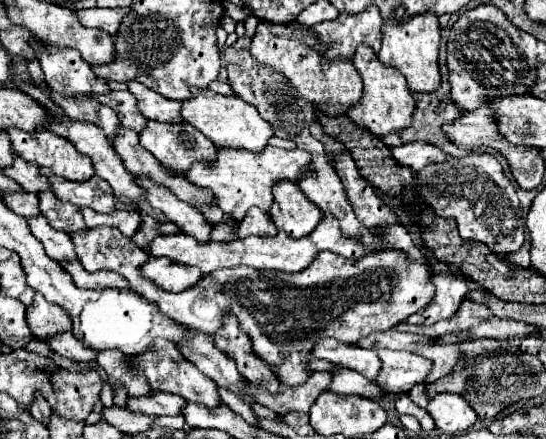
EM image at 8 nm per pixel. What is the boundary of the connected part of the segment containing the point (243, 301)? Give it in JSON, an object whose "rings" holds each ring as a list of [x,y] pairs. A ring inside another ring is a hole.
{"rings":[[[101,225],[75,231],[71,239],[81,265],[89,273],[101,269],[119,273],[133,291],[157,303],[161,313],[179,325],[211,335],[221,327],[225,311],[233,311],[239,317],[241,329],[249,333],[257,357],[263,359],[277,379],[289,387],[301,385],[311,375],[311,371],[305,369],[305,363],[311,359],[311,347],[321,335],[335,337],[343,343],[355,343],[373,331],[395,327],[399,321],[405,321],[409,315],[423,309],[435,295],[431,267],[425,261],[411,261],[407,253],[397,249],[377,251],[359,261],[323,251],[299,273],[267,273],[251,267],[217,269],[205,275],[195,287],[181,293],[169,293],[141,275],[141,267],[151,255],[139,249],[119,229]]]}

